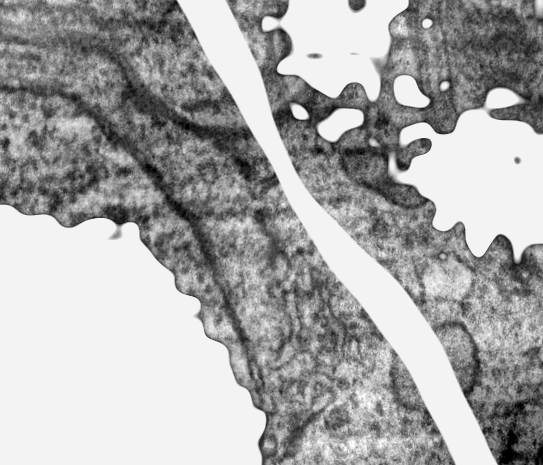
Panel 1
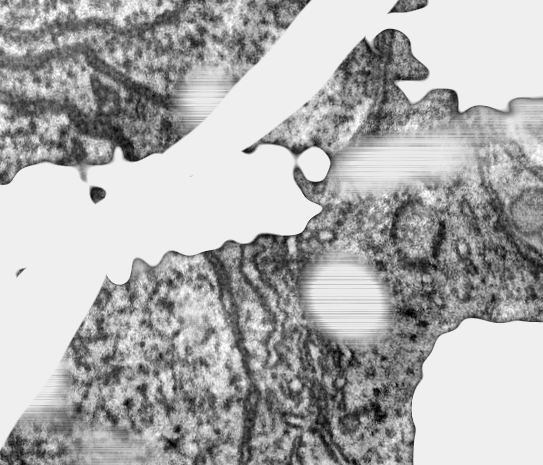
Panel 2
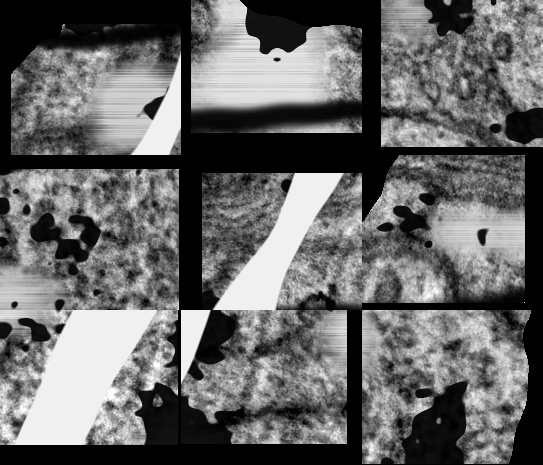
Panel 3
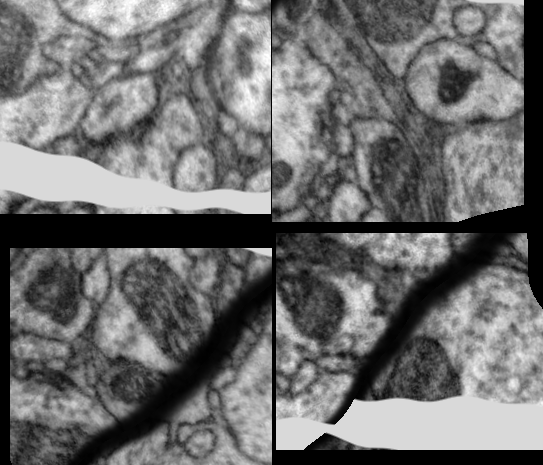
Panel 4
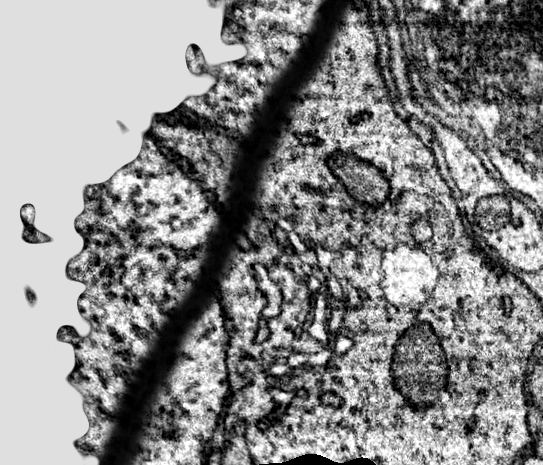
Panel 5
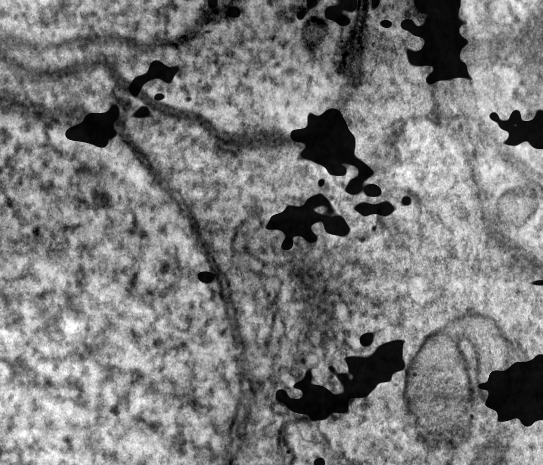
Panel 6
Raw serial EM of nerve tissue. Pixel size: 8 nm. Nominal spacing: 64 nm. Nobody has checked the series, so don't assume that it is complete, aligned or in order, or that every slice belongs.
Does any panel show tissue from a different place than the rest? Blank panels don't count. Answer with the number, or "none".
4

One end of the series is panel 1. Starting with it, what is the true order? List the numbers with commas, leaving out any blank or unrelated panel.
1, 3, 5, 6, 2

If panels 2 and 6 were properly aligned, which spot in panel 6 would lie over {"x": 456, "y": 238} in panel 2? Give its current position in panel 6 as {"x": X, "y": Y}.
{"x": 442, "y": 226}

